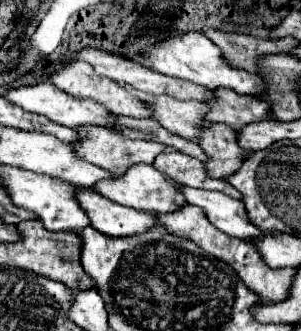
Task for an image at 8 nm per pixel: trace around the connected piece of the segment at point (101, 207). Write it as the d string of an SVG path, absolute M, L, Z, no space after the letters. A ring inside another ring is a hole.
M78 188L76 202L90 218L90 226L106 236L130 236L146 232L156 224L154 216L142 210L134 210L92 192L92 188Z

